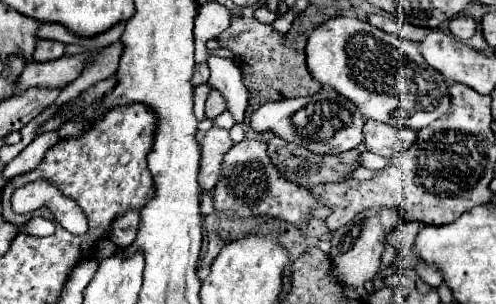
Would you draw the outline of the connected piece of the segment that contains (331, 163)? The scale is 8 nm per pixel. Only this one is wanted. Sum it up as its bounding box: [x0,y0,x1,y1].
[254,132,360,188]

